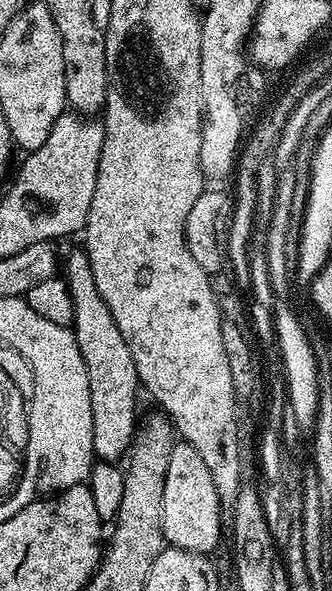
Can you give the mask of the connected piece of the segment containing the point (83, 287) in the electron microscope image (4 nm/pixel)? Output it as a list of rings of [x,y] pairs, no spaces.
[[[76,247],[76,250],[67,255],[65,263],[64,260],[62,263],[62,273],[65,281],[68,282],[68,294],[72,296],[70,328],[72,334],[76,336],[78,351],[82,351],[82,359],[86,363],[86,371],[90,379],[92,452],[99,460],[116,463],[131,450],[138,428],[136,389],[141,388],[141,383],[134,367],[134,355],[130,355],[130,346],[126,343],[126,339],[122,339],[122,331],[118,331],[118,323],[114,323],[114,315],[110,315],[110,307],[106,307],[106,299],[102,299],[102,295],[98,295],[98,287],[94,283],[93,272],[90,271],[89,257],[83,248]]]

